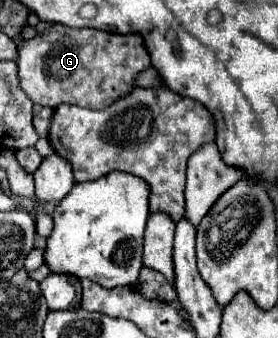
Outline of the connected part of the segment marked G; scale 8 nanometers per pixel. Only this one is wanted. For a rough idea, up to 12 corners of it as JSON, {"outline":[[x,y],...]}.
{"outline":[[51,25],[17,47],[33,103],[103,109],[147,69],[141,35]]}

